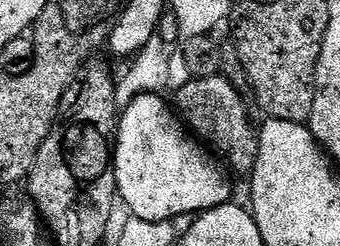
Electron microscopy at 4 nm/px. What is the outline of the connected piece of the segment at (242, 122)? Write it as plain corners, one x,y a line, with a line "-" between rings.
219,74
200,79
193,78
175,93
174,108
182,117
183,123
209,149
215,150
221,157
224,155
228,159
227,167
233,173
236,171
251,174
258,162
258,146
260,145
258,128
255,123
252,125
252,120
248,117
248,108
244,105
239,90
225,76

